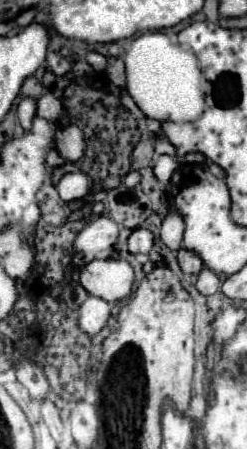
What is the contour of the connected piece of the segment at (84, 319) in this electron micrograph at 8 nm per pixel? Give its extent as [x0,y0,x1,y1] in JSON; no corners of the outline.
[78,296,112,336]

